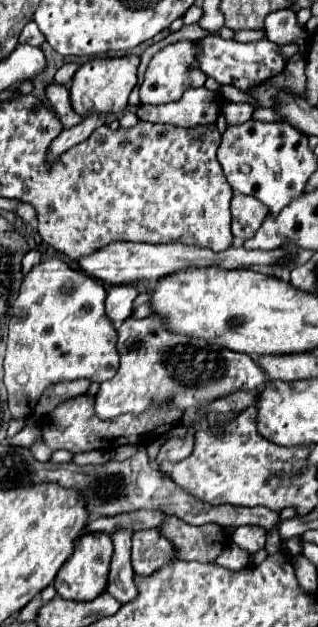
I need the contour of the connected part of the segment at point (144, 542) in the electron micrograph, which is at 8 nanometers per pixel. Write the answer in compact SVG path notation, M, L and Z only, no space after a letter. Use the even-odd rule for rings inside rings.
M155 528L133 534L131 562L137 574L151 574L151 570L161 568L161 564L173 560L173 548L165 536Z

